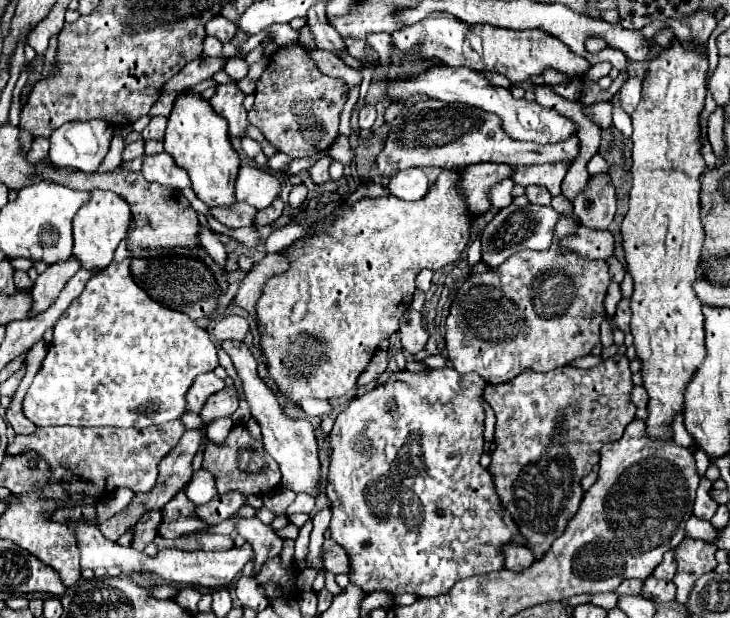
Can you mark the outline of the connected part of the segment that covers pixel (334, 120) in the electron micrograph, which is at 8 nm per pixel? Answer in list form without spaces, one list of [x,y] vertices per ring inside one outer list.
[[[301,45],[279,47],[255,85],[255,105],[249,111],[249,123],[255,125],[277,151],[289,157],[309,157],[331,147],[337,139],[339,115],[347,95],[347,85],[341,79],[323,75]]]

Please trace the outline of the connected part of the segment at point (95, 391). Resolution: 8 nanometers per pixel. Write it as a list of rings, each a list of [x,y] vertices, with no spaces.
[[[125,259],[121,263],[111,263],[103,273],[97,273],[89,279],[85,291],[81,293],[81,297],[77,297],[67,311],[61,315],[59,323],[53,329],[53,343],[49,345],[47,357],[43,359],[41,369],[37,371],[25,399],[23,399],[23,413],[27,419],[31,419],[37,427],[49,426],[81,426],[95,427],[95,425],[113,425],[113,427],[135,427],[135,429],[143,429],[149,425],[161,425],[167,423],[171,419],[179,419],[187,409],[185,409],[185,393],[189,389],[189,385],[195,381],[197,375],[213,371],[217,367],[217,347],[211,341],[207,329],[197,327],[187,315],[179,313],[179,311],[171,311],[159,303],[155,303],[153,299],[147,301],[147,293],[131,279],[129,273],[129,261]]]

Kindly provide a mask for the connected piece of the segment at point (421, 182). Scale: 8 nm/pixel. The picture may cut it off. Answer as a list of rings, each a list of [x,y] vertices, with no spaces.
[[[413,167],[413,169],[403,169],[395,175],[391,175],[387,189],[391,195],[395,195],[403,201],[417,201],[427,195],[429,183],[427,183],[423,169]]]

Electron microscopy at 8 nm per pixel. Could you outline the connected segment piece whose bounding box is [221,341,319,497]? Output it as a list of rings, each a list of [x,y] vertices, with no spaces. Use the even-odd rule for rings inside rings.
[[[223,341],[221,349],[231,357],[237,375],[243,383],[243,397],[251,407],[251,415],[257,419],[263,431],[263,449],[279,463],[281,475],[283,475],[283,487],[295,491],[295,493],[319,493],[319,455],[317,455],[317,441],[315,441],[315,429],[305,419],[287,419],[281,411],[281,405],[275,399],[275,393],[259,379],[257,375],[257,361],[251,357],[249,347],[243,341]]]

